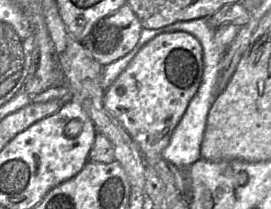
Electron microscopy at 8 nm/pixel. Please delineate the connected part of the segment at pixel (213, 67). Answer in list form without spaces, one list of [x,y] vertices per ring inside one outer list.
[[[196,19],[190,21],[183,21],[173,23],[171,25],[159,28],[159,29],[142,29],[140,37],[134,48],[127,53],[125,56],[120,59],[102,67],[101,72],[101,87],[103,90],[107,90],[113,82],[117,79],[117,77],[121,74],[121,72],[127,67],[129,62],[134,58],[134,56],[138,53],[138,51],[151,39],[156,37],[159,34],[167,33],[167,32],[186,32],[193,35],[201,44],[203,50],[203,76],[201,80],[201,84],[189,102],[189,105],[182,116],[181,120],[175,127],[169,144],[162,151],[162,158],[167,163],[172,163],[178,167],[182,171],[182,174],[185,178],[185,183],[187,185],[187,190],[189,191],[189,182],[187,180],[186,172],[187,169],[197,160],[201,158],[201,144],[203,141],[207,117],[209,111],[216,100],[216,79],[218,74],[218,66],[221,61],[222,55],[218,52],[218,49],[214,42],[214,34],[215,28],[211,26],[208,19]]]

